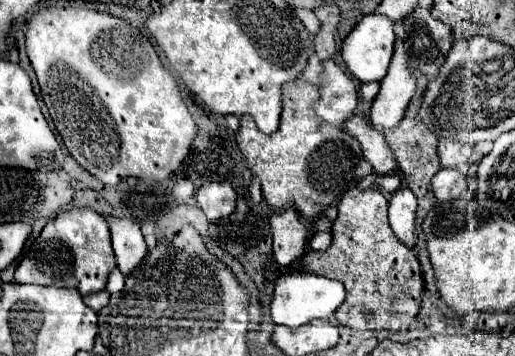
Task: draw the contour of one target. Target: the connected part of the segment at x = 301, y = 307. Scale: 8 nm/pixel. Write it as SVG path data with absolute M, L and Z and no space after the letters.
M303 272L283 274L275 280L275 290L271 300L271 318L275 324L299 328L315 318L331 318L335 310L343 304L343 300L345 300L345 288L337 280L329 280L317 274L303 274Z

